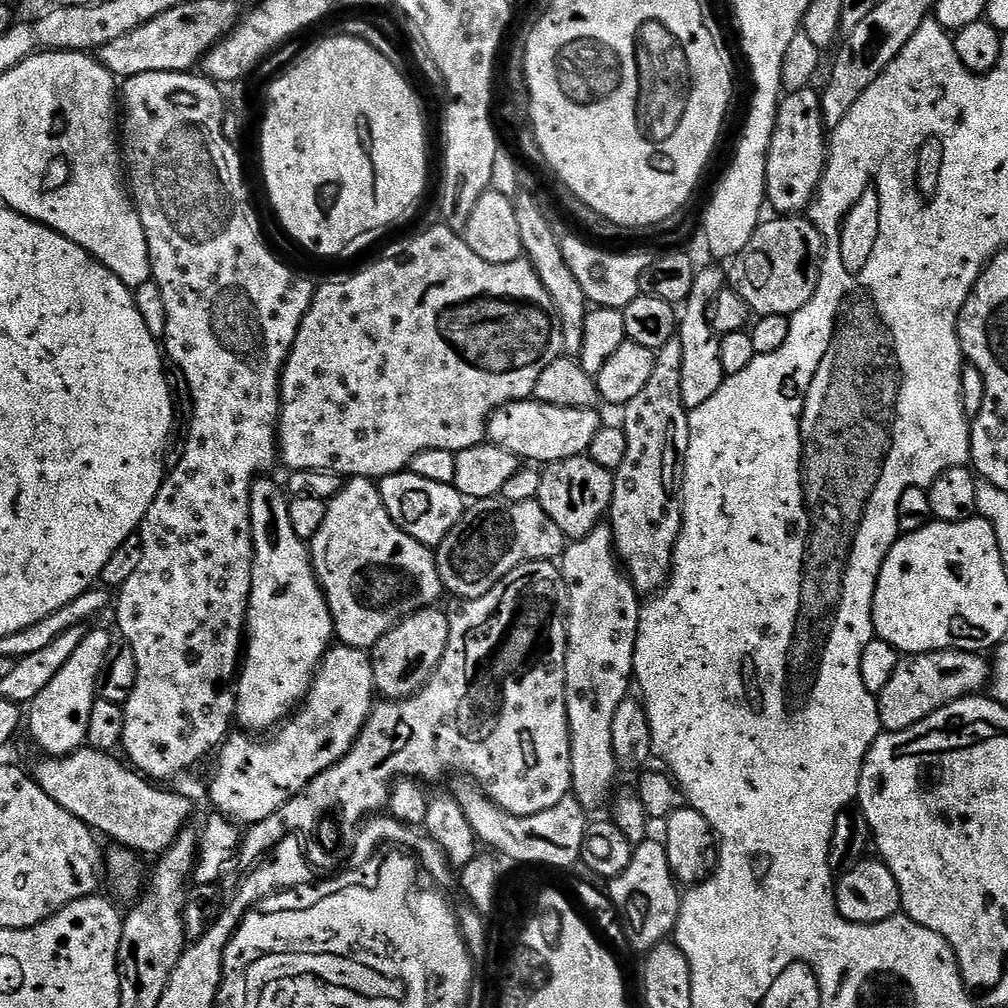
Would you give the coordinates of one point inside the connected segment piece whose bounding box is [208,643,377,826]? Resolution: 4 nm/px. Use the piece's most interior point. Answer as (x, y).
(254, 777)

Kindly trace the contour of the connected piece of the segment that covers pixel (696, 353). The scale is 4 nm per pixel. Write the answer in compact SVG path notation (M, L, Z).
M701 267L694 278L694 286L688 299L682 305L678 316L678 339L682 342L682 402L685 409L691 410L702 406L710 399L718 386L722 386L725 374L720 357L720 341L712 331L707 316L708 305L715 301L717 294L726 286L726 276L716 268Z

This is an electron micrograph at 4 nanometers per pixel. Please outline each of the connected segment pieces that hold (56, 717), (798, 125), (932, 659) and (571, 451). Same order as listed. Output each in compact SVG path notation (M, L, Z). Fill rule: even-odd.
M96 628L85 631L82 642L78 642L78 650L74 650L74 654L70 654L70 662L66 662L66 666L62 666L62 670L58 670L58 675L52 679L50 686L46 686L46 690L42 690L42 694L38 694L38 698L34 698L30 705L30 711L26 716L26 728L32 731L32 740L41 748L41 753L47 754L49 757L71 756L73 752L79 752L85 747L88 739L88 727L90 726L90 710L94 710L94 702L98 699L98 689L100 686L100 675L104 672L104 663L106 662L106 654L110 654L114 637L102 629Z
M809 86L798 90L797 92L789 92L780 101L780 108L776 112L776 125L774 126L774 134L770 138L770 150L766 158L766 186L764 187L764 194L766 197L766 204L769 209L773 208L773 213L776 214L800 214L811 205L816 189L820 186L820 179L824 176L824 166L826 163L826 125L824 122L824 115L820 109L820 92L815 87Z
M917 652L905 655L890 677L890 682L886 682L886 690L878 694L876 705L880 711L881 729L884 732L901 732L964 696L983 693L990 684L990 664L984 659L979 652Z
M535 398L515 400L492 413L487 439L520 457L521 461L533 460L531 463L536 466L557 464L559 460L587 453L590 442L594 442L594 434L598 434L602 426L598 413L596 408L559 408Z

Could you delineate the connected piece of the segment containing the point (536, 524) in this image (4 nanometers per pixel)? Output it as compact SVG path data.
M493 498L469 503L464 509L464 516L454 526L454 530L450 530L450 534L446 534L446 538L441 544L435 545L434 551L438 574L441 582L444 583L445 593L449 597L452 595L452 598L473 600L482 598L494 585L502 582L502 578L506 578L506 574L510 574L526 562L531 560L555 561L563 553L565 547L566 538L562 534L562 530L558 530L558 526L554 526L554 522L550 522L550 518L546 514L546 510L542 510L539 500L532 499L510 504L500 498Z

